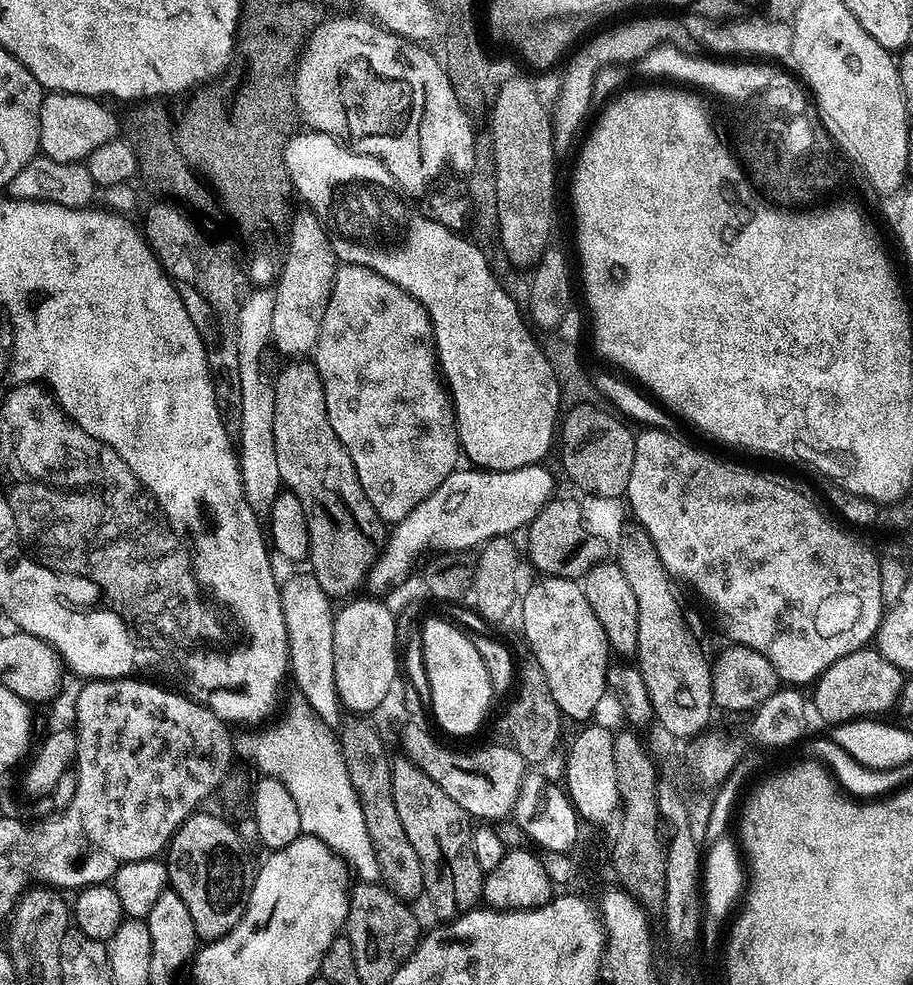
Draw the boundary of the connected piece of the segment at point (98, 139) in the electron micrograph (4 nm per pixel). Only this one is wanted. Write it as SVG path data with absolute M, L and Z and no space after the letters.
M48 92L42 102L40 111L40 152L49 156L54 162L79 164L87 161L88 156L94 154L102 146L117 139L116 116L107 108L107 103L101 102L94 96L75 96L65 92Z

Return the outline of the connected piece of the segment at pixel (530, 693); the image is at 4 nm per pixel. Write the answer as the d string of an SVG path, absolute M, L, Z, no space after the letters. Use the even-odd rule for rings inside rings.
M537 659L526 660L524 664L524 681L518 684L514 702L506 709L496 724L497 741L505 748L518 752L525 763L540 766L555 750L560 738L560 726L564 718L558 710L557 703L550 691L550 684L546 680Z

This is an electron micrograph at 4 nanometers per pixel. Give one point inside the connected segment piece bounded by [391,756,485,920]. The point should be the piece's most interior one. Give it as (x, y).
(438, 829)

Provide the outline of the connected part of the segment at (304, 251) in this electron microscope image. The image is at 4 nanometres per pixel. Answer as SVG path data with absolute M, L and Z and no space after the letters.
M311 210L299 211L293 220L291 255L287 272L274 284L274 322L272 323L271 347L277 348L284 358L304 358L313 351L326 314L332 283L336 277L338 261L332 252L332 243L324 230L320 217Z

